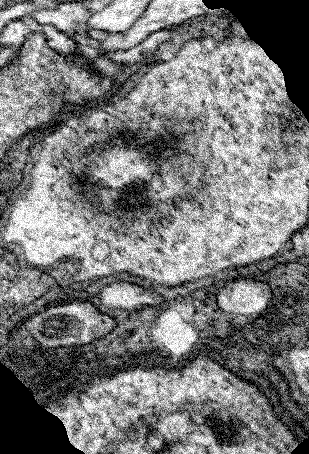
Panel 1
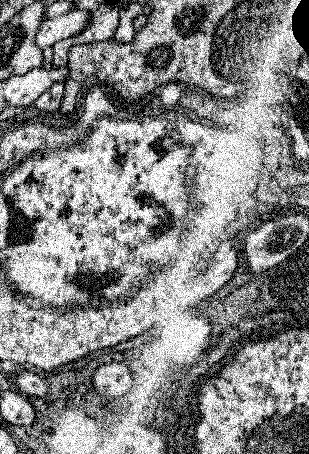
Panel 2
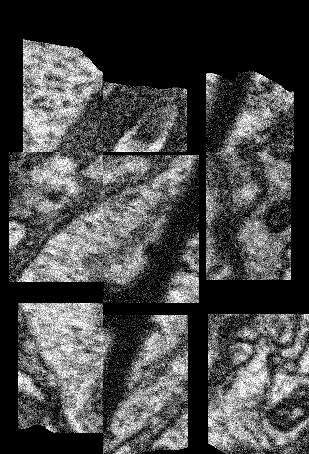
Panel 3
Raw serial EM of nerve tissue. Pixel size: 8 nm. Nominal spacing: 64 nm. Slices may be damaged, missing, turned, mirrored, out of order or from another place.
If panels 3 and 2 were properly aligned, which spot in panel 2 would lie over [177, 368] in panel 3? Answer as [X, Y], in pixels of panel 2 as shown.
[18, 141]

